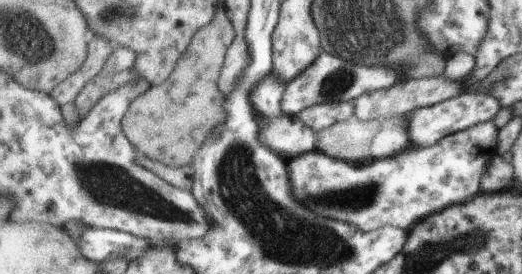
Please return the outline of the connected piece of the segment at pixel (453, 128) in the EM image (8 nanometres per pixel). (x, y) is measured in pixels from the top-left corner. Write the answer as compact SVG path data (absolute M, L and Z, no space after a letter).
M490 93L462 94L444 100L433 106L426 106L408 114L408 135L410 148L429 148L449 135L473 128L490 121L500 113L501 103Z

